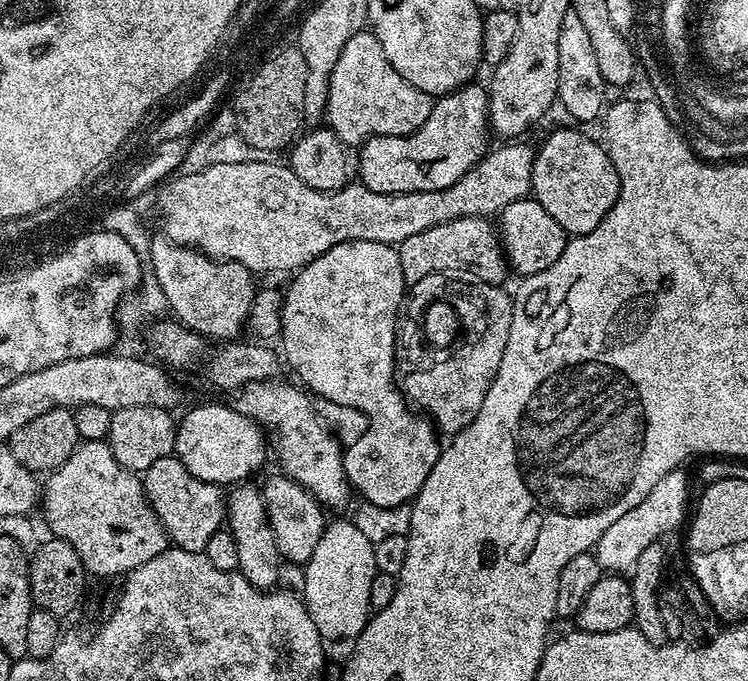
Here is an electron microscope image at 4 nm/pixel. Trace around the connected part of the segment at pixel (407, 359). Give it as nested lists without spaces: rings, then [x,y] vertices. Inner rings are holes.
[[[446,272],[426,274],[422,282],[411,285],[400,314],[396,318],[396,378],[405,397],[421,413],[427,414],[441,433],[455,434],[461,432],[466,426],[470,426],[478,410],[482,410],[486,390],[490,390],[498,374],[498,366],[502,366],[502,354],[506,354],[506,348],[472,346],[468,342],[462,342],[460,346],[468,346],[468,348],[460,352],[462,360],[456,360],[456,362],[448,358],[446,350],[420,350],[418,328],[412,326],[408,318],[422,312],[424,302],[430,300],[430,296],[442,286],[442,280],[445,280],[448,275],[449,273]]]

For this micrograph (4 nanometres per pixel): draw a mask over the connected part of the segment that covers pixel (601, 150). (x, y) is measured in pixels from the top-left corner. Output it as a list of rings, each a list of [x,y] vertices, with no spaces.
[[[556,128],[541,142],[540,148],[538,144],[535,153],[531,195],[540,203],[542,210],[546,210],[546,214],[550,214],[550,218],[554,218],[554,222],[572,236],[584,236],[597,228],[620,197],[620,176],[605,145],[600,142],[595,144],[586,133],[576,128]]]

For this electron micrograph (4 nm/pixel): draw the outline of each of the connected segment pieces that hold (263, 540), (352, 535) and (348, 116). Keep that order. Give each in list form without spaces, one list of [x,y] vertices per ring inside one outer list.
[[[241,482],[227,493],[226,528],[238,546],[238,571],[246,578],[246,582],[261,590],[275,589],[279,582],[282,557],[278,542],[274,542],[274,530],[270,530],[263,491],[257,485],[255,488],[252,482]]]
[[[336,520],[333,524],[332,521],[325,523],[322,538],[318,538],[318,546],[314,546],[314,554],[308,559],[308,563],[304,568],[304,590],[302,593],[302,599],[306,607],[308,607],[310,618],[314,618],[314,626],[318,626],[320,635],[324,637],[325,641],[332,642],[332,640],[348,640],[347,642],[352,642],[360,635],[360,631],[368,625],[370,619],[370,611],[368,612],[368,607],[372,604],[372,583],[374,583],[375,580],[378,580],[378,573],[376,571],[376,563],[374,562],[373,537],[368,537],[358,525],[351,524],[348,520]]]
[[[365,30],[354,34],[354,38],[342,46],[342,54],[338,54],[338,62],[334,62],[324,116],[327,127],[344,145],[359,146],[369,136],[408,136],[417,132],[426,118],[430,118],[433,103],[433,97],[406,82],[406,78],[390,66],[376,35]]]

